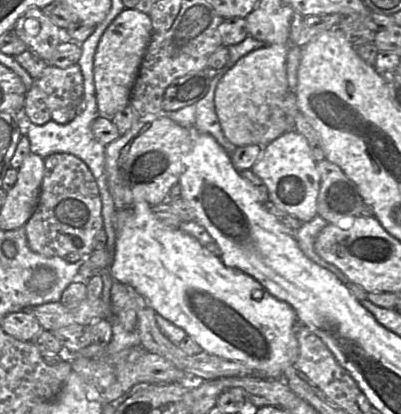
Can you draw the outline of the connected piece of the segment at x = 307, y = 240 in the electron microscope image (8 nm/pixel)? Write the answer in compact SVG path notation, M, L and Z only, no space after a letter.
M316 215L311 221L303 222L295 231L298 245L302 252L313 262L319 266L329 270L344 284L350 282L346 275L336 266L322 259L314 249L315 239L318 233L328 223L319 215Z

